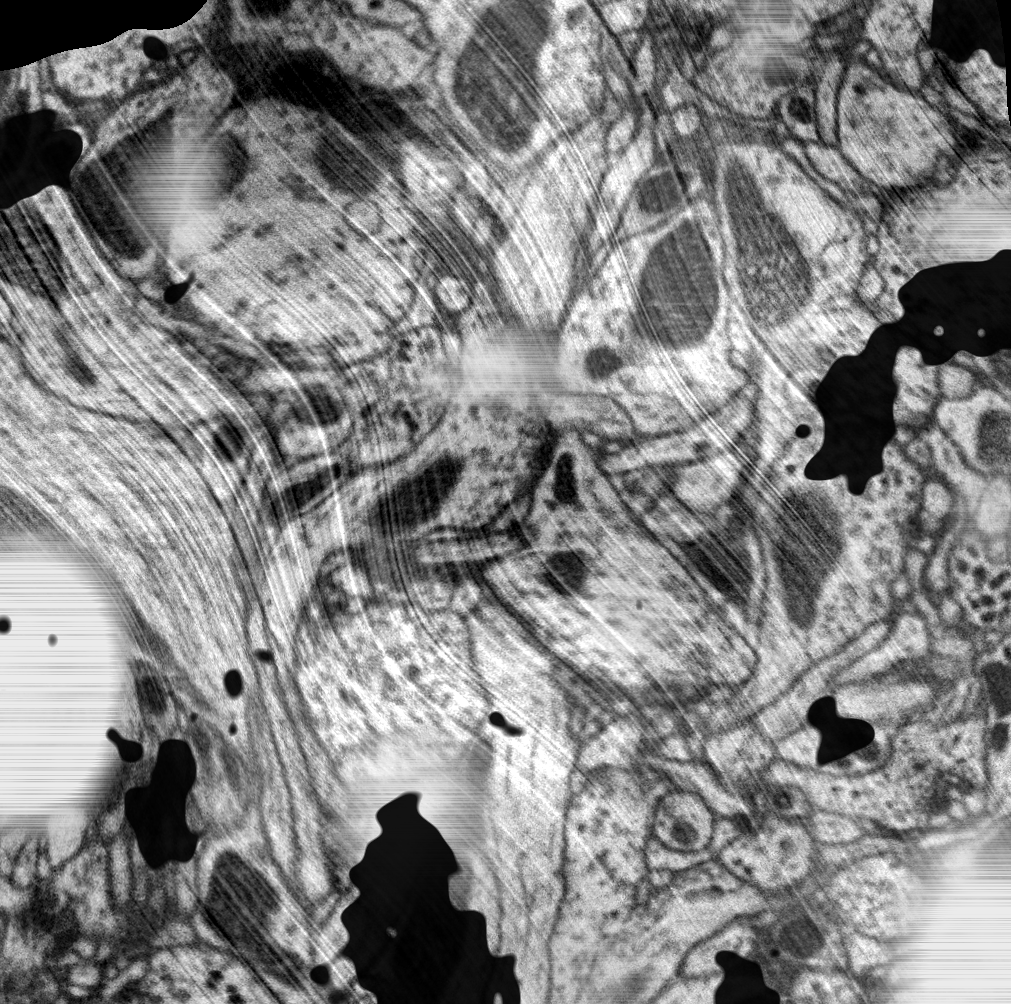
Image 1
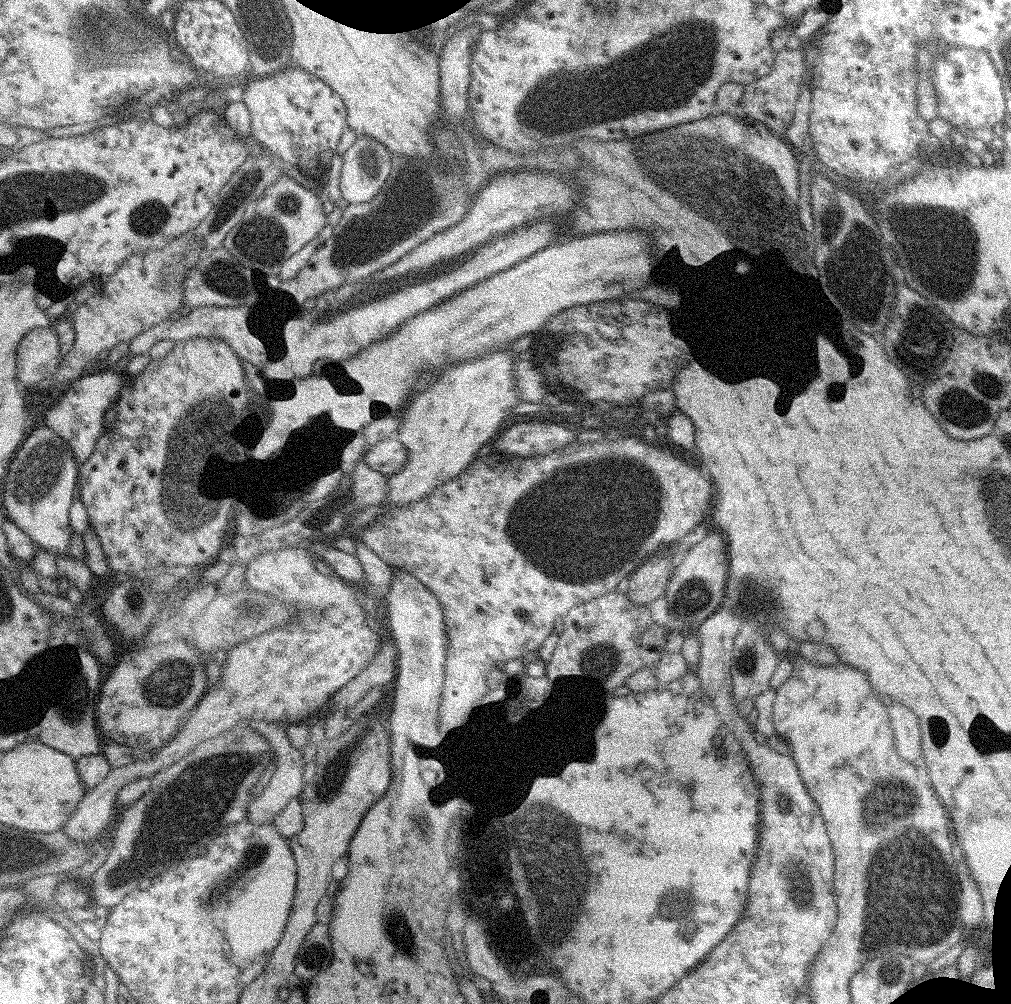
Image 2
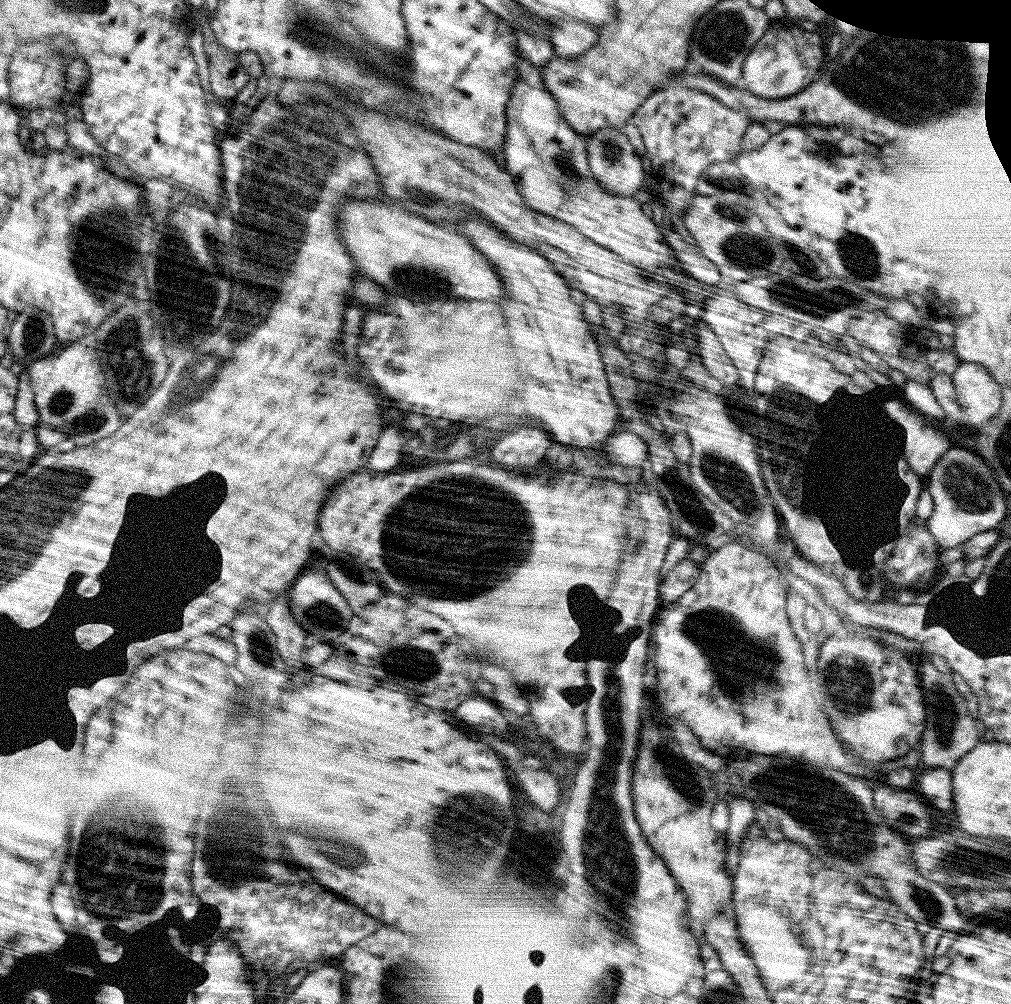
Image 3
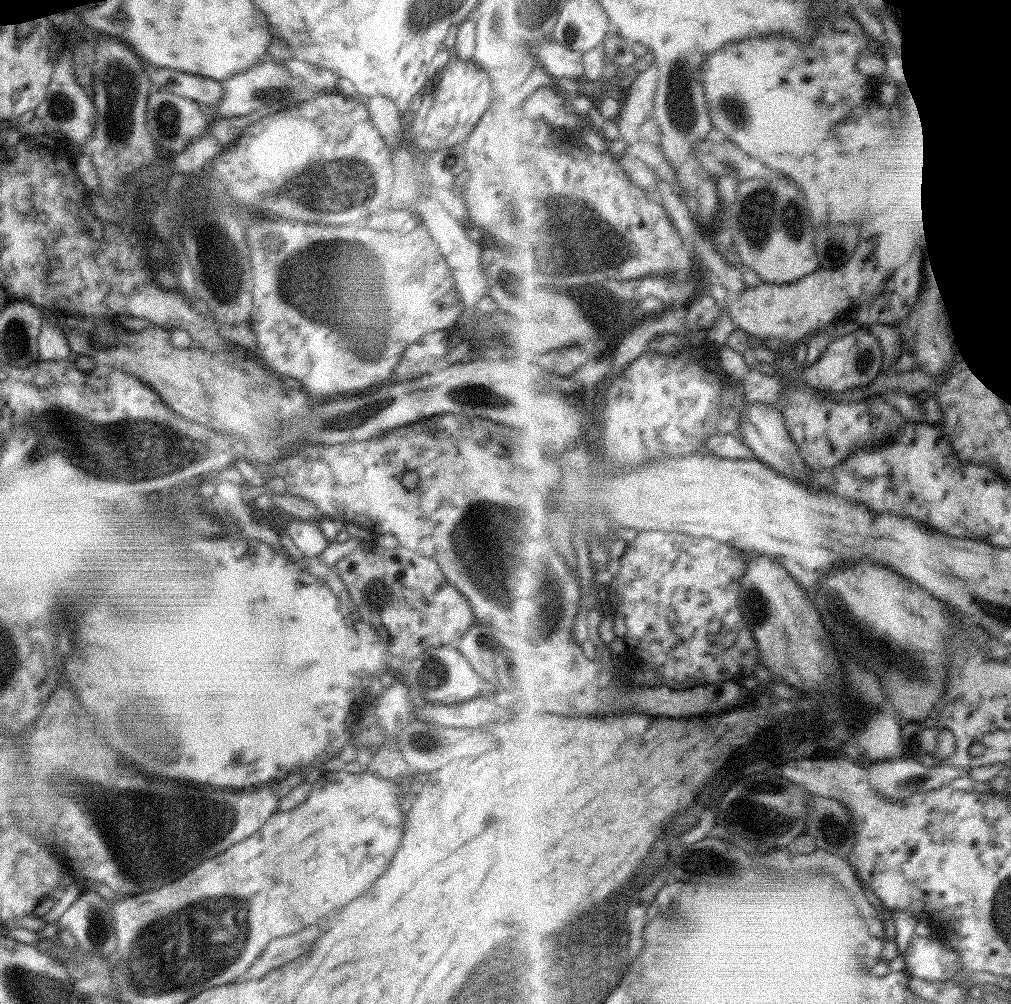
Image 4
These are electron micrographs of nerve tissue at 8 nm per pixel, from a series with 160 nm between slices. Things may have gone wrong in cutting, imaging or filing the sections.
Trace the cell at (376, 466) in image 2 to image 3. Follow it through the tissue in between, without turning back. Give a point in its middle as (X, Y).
(623, 448)

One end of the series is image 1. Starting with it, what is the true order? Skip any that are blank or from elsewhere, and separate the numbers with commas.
1, 4, 3, 2

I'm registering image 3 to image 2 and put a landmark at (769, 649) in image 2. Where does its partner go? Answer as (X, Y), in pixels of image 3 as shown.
(242, 650)

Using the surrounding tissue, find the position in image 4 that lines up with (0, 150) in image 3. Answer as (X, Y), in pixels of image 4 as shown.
(878, 985)

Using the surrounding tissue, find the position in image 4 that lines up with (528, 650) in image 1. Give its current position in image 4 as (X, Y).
(685, 487)

